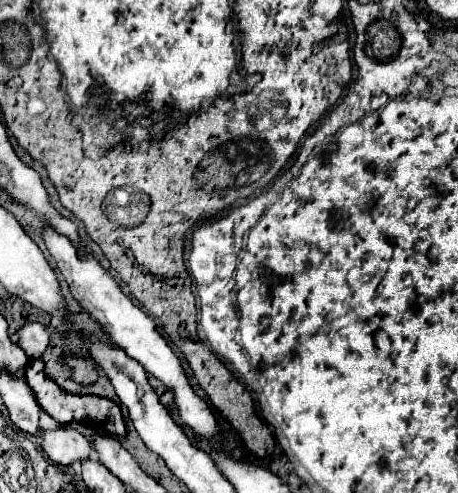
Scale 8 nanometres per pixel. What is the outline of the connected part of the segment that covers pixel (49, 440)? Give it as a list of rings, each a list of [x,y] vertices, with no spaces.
[[[73,427],[43,431],[41,447],[49,455],[49,459],[59,465],[73,465],[77,461],[91,459],[95,455],[91,441]]]

